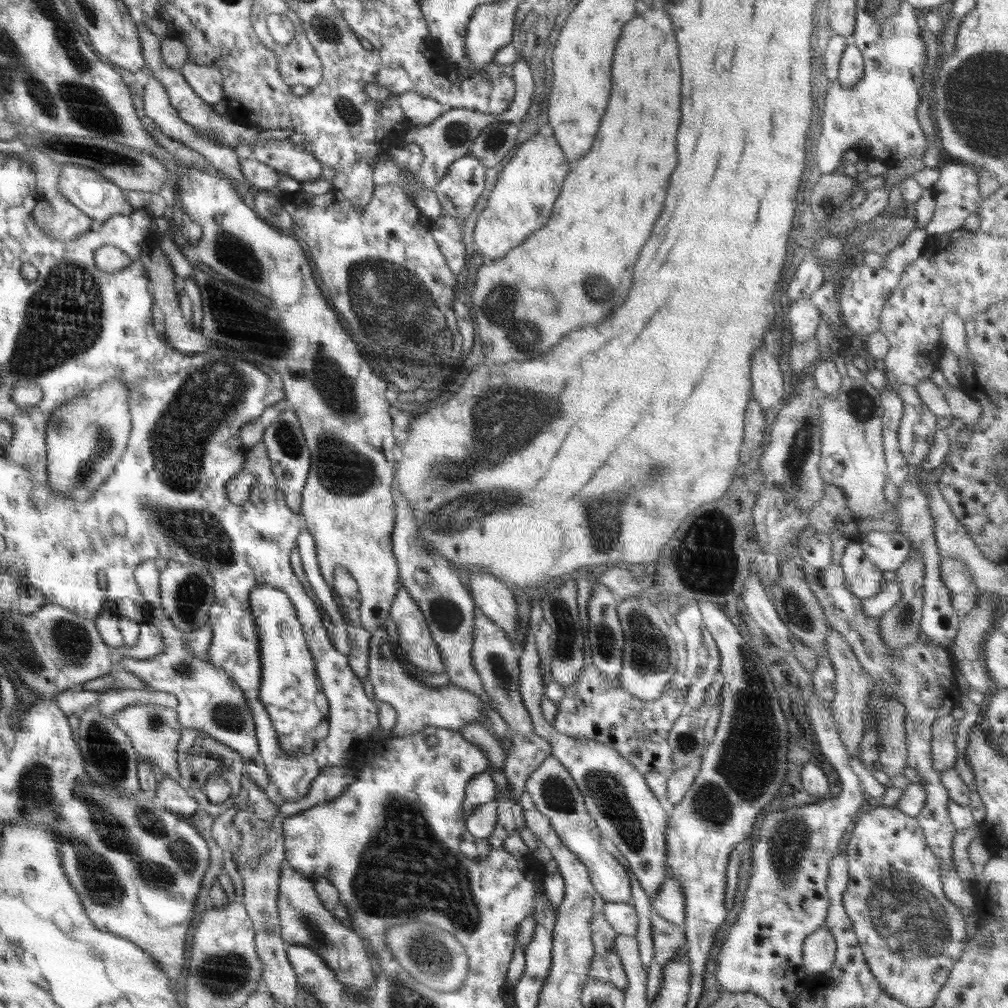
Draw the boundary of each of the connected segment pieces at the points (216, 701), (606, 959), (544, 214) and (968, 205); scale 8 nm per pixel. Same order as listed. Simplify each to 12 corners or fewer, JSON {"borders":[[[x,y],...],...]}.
{"borders":[[[156,561],[135,568],[165,649],[115,657],[152,691],[169,692],[181,728],[257,759],[241,688],[198,660],[161,605]],[[614,948],[594,954],[589,977],[627,988],[627,975]],[[536,134],[506,162],[474,223],[484,263],[550,220],[571,169]],[[946,163],[932,187],[930,237],[962,228],[982,203],[980,174]]]}

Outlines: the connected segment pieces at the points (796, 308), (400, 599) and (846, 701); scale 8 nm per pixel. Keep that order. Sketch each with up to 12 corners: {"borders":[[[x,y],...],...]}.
{"borders":[[[810,298],[791,302],[792,346],[814,337],[821,312]],[[401,581],[390,614],[408,666],[445,664],[427,620]],[[838,631],[826,648],[839,737],[858,757],[872,678]]]}

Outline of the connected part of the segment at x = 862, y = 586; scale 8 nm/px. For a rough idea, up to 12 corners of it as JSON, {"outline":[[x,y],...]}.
{"outline":[[858,539],[839,563],[848,588],[859,599],[884,585],[882,571],[868,560]]}

